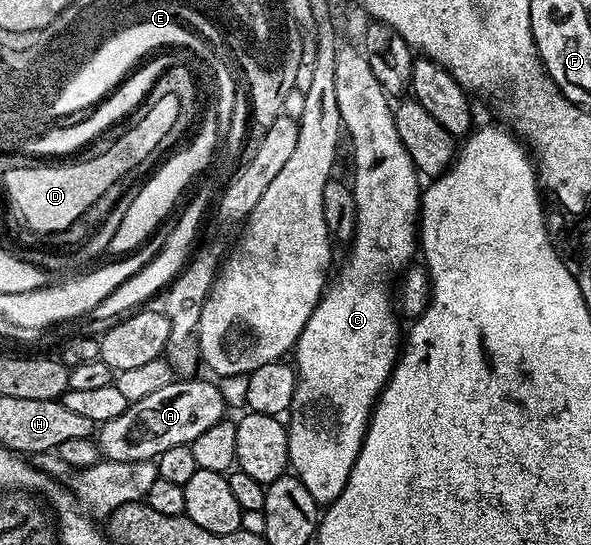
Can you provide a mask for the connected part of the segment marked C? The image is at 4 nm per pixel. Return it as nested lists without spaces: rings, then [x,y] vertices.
[[[340,45],[336,51],[334,85],[337,86],[338,110],[347,142],[348,139],[352,142],[352,161],[356,165],[356,176],[350,179],[356,202],[356,231],[350,240],[352,252],[349,253],[336,284],[334,279],[320,296],[314,313],[310,313],[310,321],[306,321],[296,342],[296,388],[290,414],[286,419],[288,466],[291,474],[300,479],[306,489],[310,489],[310,497],[314,497],[314,501],[321,505],[332,503],[340,496],[342,489],[346,489],[350,469],[354,469],[354,461],[364,443],[372,409],[400,358],[402,327],[400,331],[400,323],[396,320],[398,311],[394,306],[393,296],[388,296],[388,291],[384,288],[384,278],[395,271],[395,275],[403,272],[413,262],[412,254],[417,254],[422,194],[421,176],[410,153],[406,153],[406,145],[402,145],[402,137],[398,137],[398,125],[394,125],[393,104],[382,85],[378,85],[374,72],[370,70],[368,58],[359,46]]]

